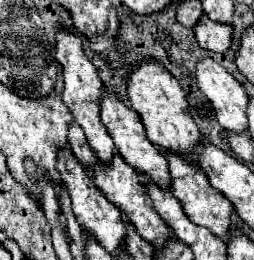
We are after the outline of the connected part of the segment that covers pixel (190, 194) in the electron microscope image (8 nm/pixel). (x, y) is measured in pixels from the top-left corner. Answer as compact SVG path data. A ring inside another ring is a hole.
M162 152L168 158L170 164L170 192L182 202L186 216L196 222L198 226L208 228L216 236L220 236L224 242L228 240L228 230L232 226L232 204L216 192L208 184L208 176L202 172L202 168L196 168L196 164L188 164L188 160L180 160L180 156L168 156L168 152Z

